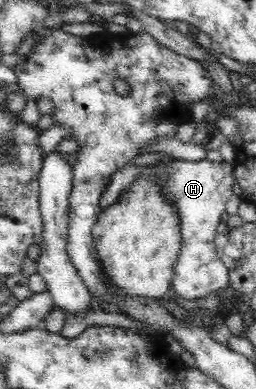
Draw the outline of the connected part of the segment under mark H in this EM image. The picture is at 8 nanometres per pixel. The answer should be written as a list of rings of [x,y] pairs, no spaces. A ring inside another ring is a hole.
[[[175,160],[165,165],[130,165],[114,174],[112,184],[102,194],[99,206],[104,212],[118,205],[126,190],[136,184],[139,178],[153,184],[159,190],[162,199],[174,209],[180,227],[181,247],[174,263],[170,292],[166,298],[171,301],[176,312],[181,312],[187,307],[185,303],[193,305],[212,291],[229,288],[229,270],[218,256],[215,238],[218,236],[216,226],[220,224],[220,216],[225,213],[226,205],[233,194],[233,168],[232,164],[209,160]]]

